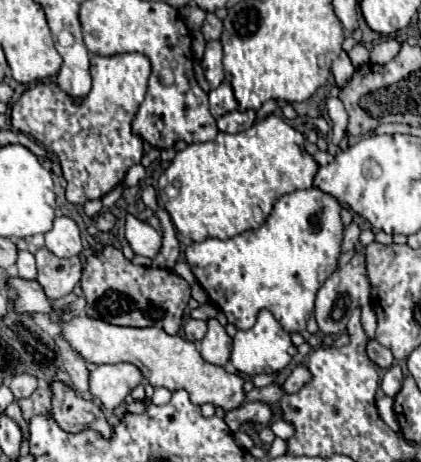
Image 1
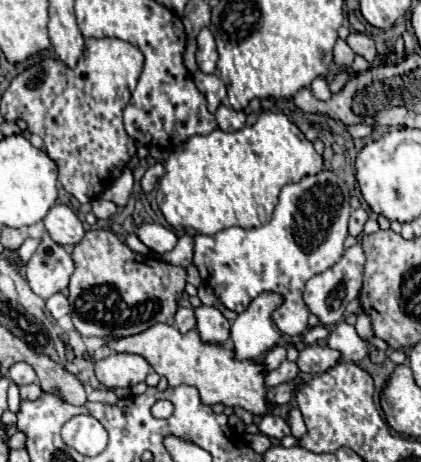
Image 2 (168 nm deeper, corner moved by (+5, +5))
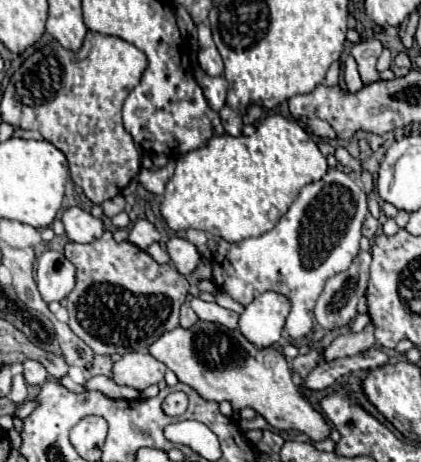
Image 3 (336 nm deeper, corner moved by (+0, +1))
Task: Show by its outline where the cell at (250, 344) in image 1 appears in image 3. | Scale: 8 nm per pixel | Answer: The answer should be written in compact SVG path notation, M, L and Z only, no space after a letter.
M264 292L256 296L240 314L240 332L258 350L274 346L290 312L290 300L278 292Z

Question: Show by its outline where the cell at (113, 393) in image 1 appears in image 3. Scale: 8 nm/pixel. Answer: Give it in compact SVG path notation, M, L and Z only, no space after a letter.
M130 352L124 354L112 366L112 380L120 386L130 386L136 390L144 390L152 384L164 380L166 366L146 352Z

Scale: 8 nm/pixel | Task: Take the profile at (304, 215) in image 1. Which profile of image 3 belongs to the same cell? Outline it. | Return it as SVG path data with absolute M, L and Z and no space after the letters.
M330 168L318 182L300 190L298 198L270 232L240 242L218 240L216 254L212 256L212 280L242 306L266 290L284 294L294 302L294 312L286 320L286 332L294 340L306 338L314 326L314 302L324 282L344 272L360 252L360 228L366 214L366 192L346 172Z

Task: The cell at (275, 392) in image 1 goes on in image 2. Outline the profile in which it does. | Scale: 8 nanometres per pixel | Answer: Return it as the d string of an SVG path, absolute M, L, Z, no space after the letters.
M285 360L277 370L273 370L273 372L267 374L265 382L267 382L267 386L277 386L277 384L283 384L283 382L293 380L295 376L299 376L297 362L289 362L289 360Z

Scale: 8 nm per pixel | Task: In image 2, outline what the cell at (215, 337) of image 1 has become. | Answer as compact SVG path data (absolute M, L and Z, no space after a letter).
M201 304L193 312L197 318L197 330L201 334L201 340L219 342L219 344L227 342L231 322L215 306L203 306Z

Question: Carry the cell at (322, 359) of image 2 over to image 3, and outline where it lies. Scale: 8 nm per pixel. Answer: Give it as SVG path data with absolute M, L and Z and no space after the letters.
M368 324L358 334L338 336L338 338L334 338L334 342L330 346L326 346L322 350L322 362L332 362L336 358L348 358L348 356L366 352L366 350L370 350L370 340L372 340L372 346L374 346L376 338L374 338L374 326L372 324Z

